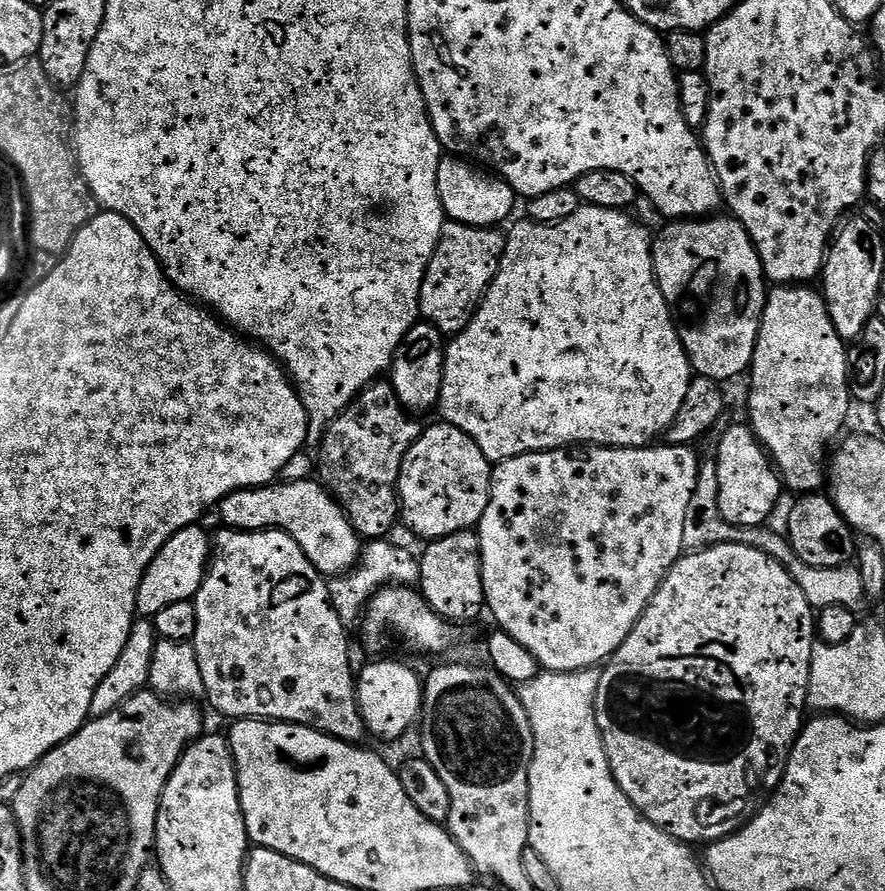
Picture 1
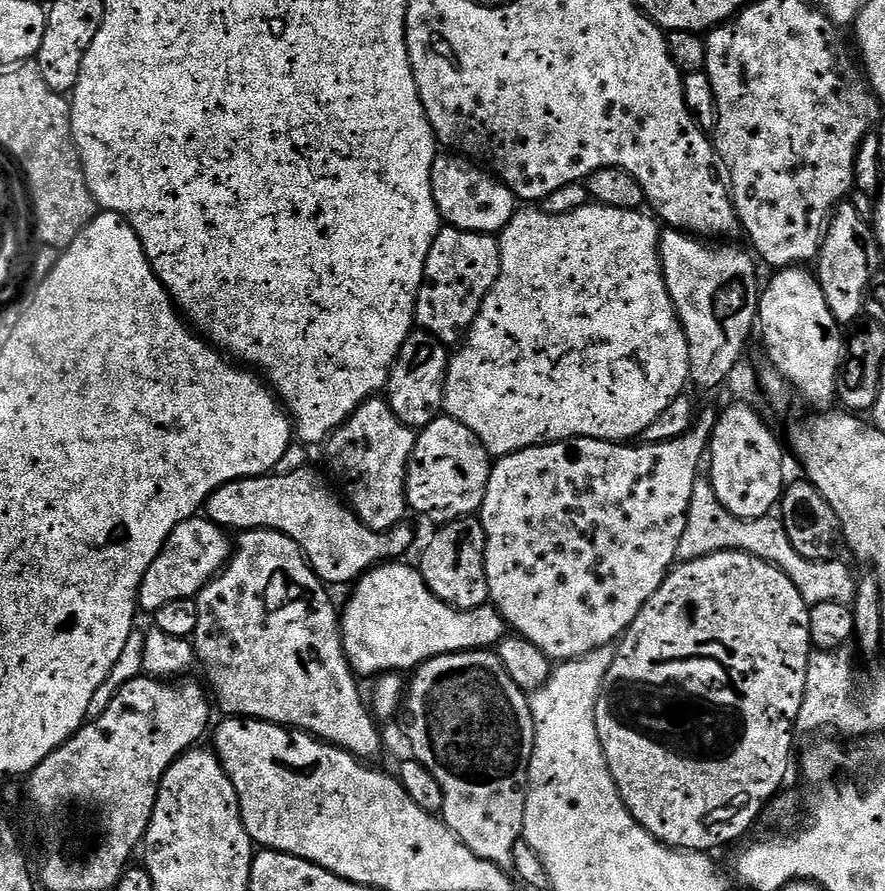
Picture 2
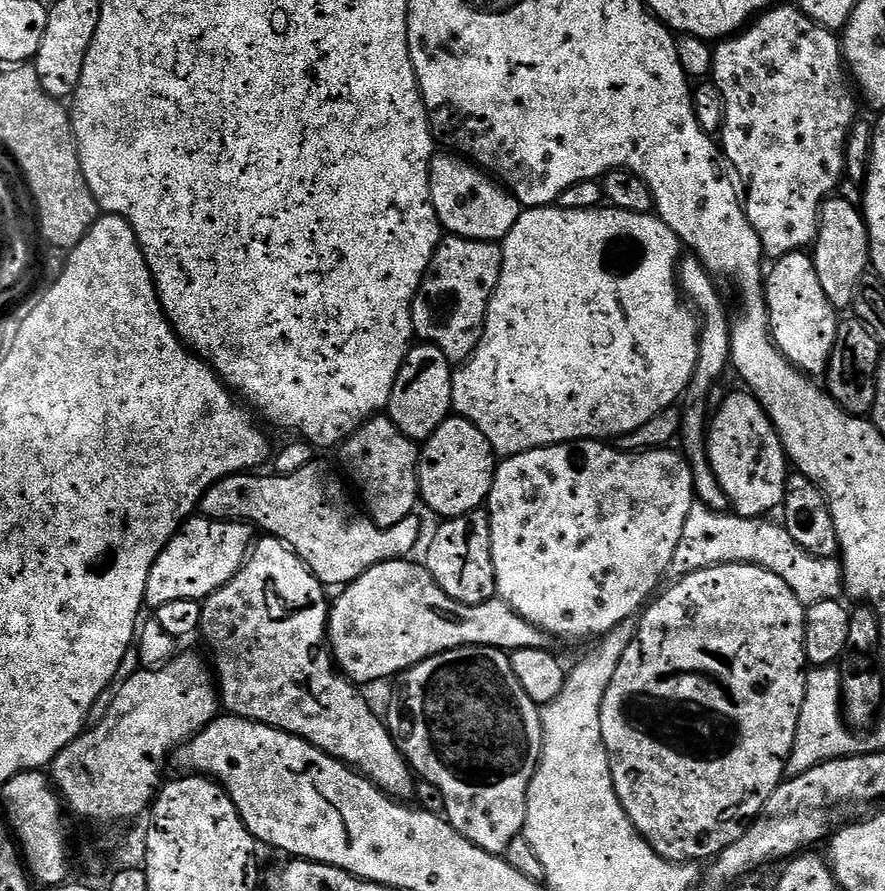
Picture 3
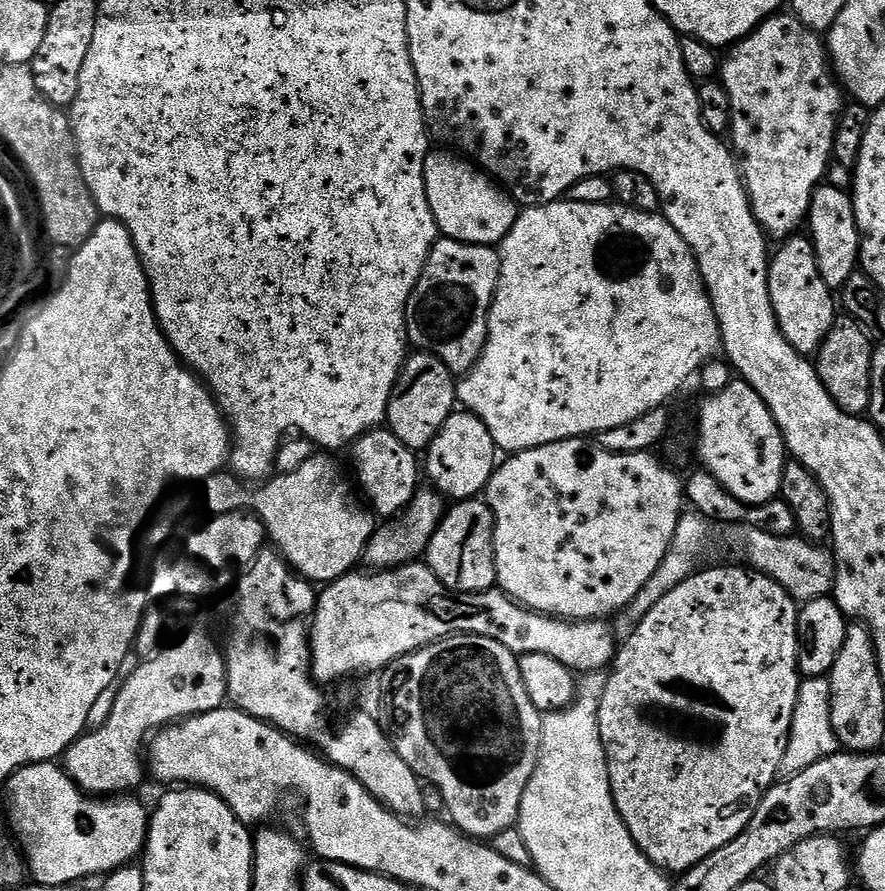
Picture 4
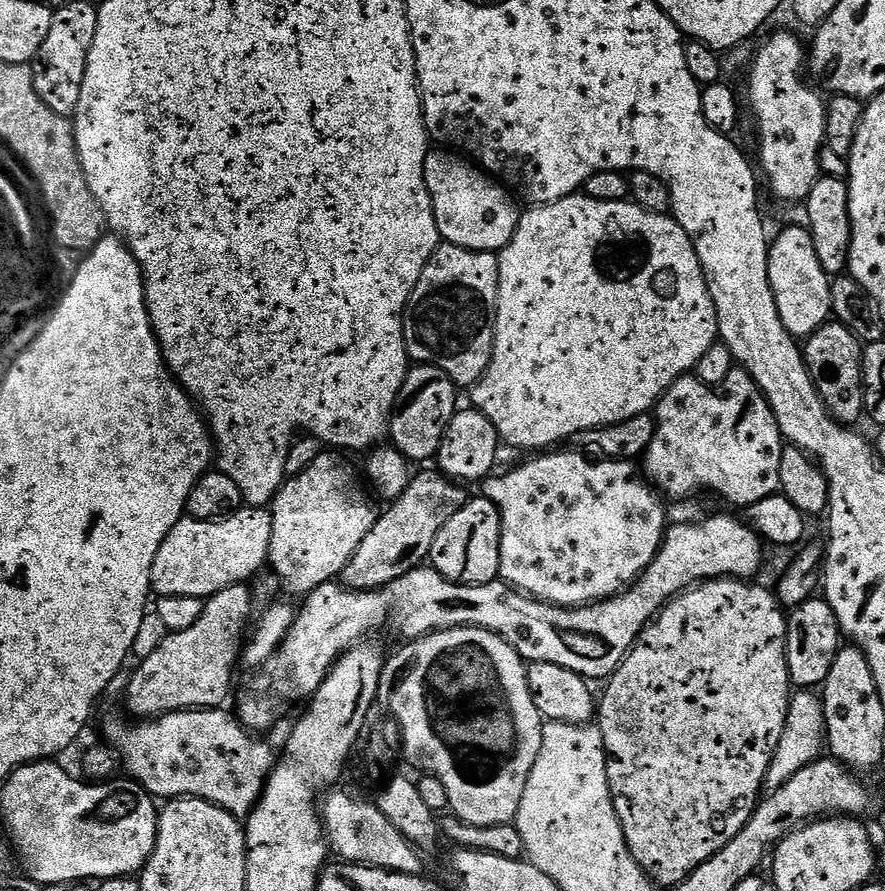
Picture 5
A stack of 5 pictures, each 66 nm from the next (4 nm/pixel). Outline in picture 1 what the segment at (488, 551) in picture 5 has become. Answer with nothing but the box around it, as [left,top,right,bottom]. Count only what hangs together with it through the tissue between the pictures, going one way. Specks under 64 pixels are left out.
[418,531,485,622]

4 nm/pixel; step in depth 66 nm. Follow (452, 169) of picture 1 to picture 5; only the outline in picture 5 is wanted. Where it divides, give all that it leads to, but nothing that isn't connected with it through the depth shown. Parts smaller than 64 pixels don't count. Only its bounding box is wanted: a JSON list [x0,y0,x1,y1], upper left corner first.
[424,150,522,253]

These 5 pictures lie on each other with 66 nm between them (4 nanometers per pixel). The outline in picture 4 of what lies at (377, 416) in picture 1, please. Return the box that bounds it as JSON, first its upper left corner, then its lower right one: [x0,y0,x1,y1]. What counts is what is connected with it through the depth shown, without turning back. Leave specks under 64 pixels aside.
[351,427,422,518]

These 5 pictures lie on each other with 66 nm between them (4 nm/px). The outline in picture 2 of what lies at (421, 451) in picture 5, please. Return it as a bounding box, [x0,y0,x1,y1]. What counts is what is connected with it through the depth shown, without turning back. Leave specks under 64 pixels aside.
[386,330,449,430]

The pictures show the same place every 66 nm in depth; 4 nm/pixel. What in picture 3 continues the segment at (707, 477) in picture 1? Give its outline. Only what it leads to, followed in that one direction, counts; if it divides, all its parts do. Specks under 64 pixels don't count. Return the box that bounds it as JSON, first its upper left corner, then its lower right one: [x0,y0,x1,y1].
[668,502,845,606]

